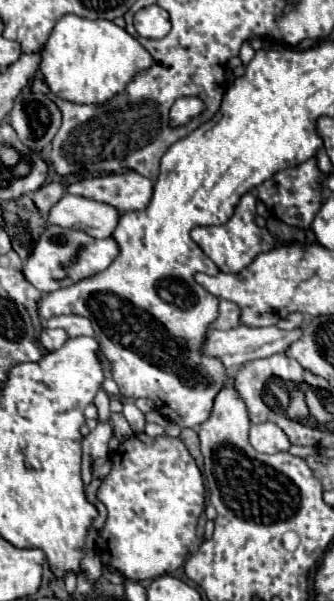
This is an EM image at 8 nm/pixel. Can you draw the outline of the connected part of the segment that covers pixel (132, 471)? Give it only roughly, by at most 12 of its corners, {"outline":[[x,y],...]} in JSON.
{"outline":[[127,438],[97,490],[101,562],[127,580],[199,550],[201,470],[179,438]]}

